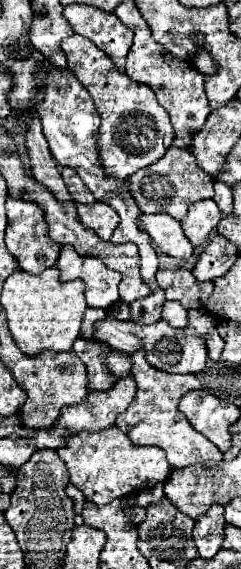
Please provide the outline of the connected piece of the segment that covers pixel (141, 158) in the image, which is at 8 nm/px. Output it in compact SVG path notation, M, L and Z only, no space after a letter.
M80 35L64 39L60 47L68 59L68 69L88 89L100 111L102 123L98 129L96 147L104 173L108 177L128 179L138 169L144 169L160 159L174 141L174 131L168 113L160 107L154 91L150 91L150 87L146 85L134 83L132 79L128 79L128 75L120 73L104 51L96 49L92 41Z

